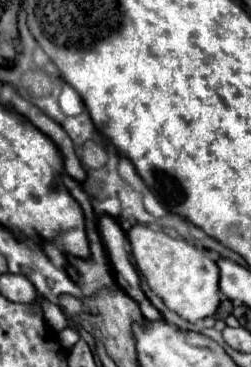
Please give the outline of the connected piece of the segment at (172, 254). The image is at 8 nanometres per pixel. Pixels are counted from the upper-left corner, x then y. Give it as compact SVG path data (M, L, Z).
M135 224L127 232L131 254L149 288L165 302L167 308L179 312L183 320L197 322L213 316L219 306L219 268L217 264L199 252L195 246L181 238L171 238L163 230L151 230L145 224Z

